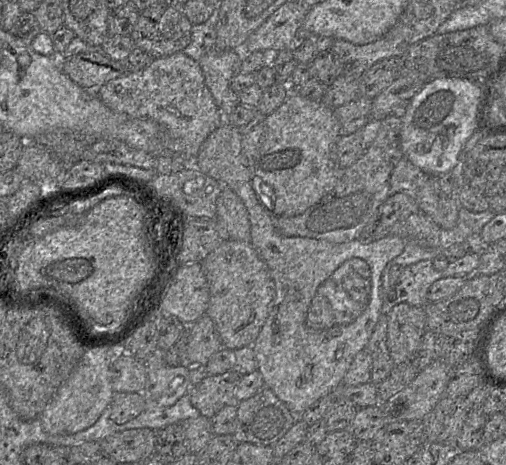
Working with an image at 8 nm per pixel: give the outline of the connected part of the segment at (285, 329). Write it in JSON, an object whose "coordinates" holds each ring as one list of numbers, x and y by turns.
{"coordinates":[[224,118,224,122,201,145,194,165,223,187,233,190,246,207,250,243,275,283,275,296,268,317,251,346,257,371,263,377,264,386,272,390,291,412,300,416,318,399,339,389,357,353,366,349,382,314,382,272,388,262,402,253,406,241,395,234,375,241,355,239,343,243,280,234,274,226,275,216,260,204,252,187,251,172,242,154,242,137,239,128,225,122]]}

